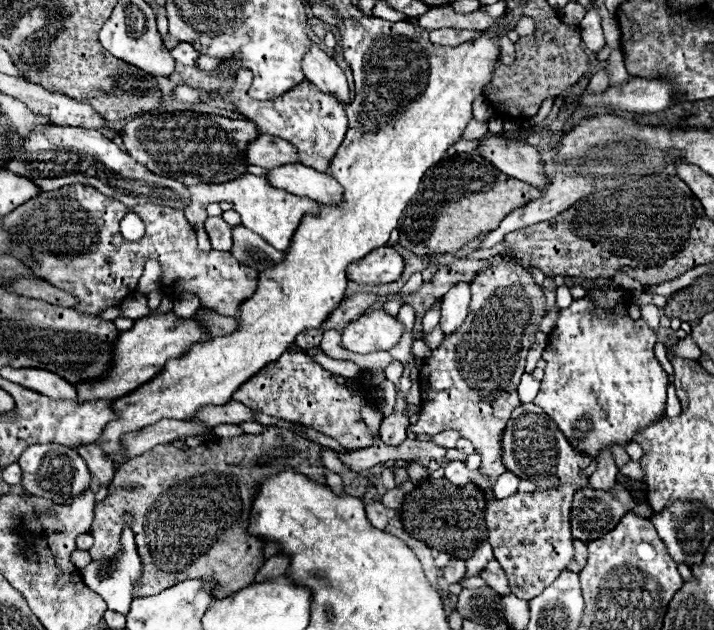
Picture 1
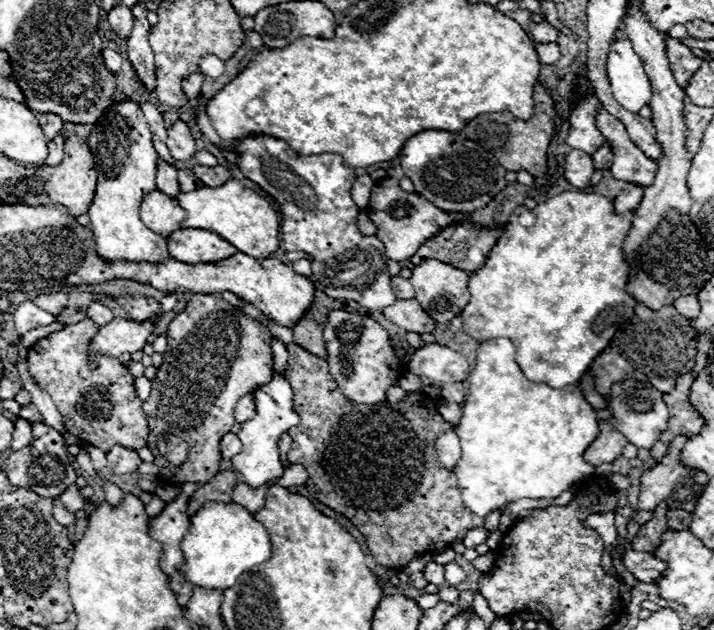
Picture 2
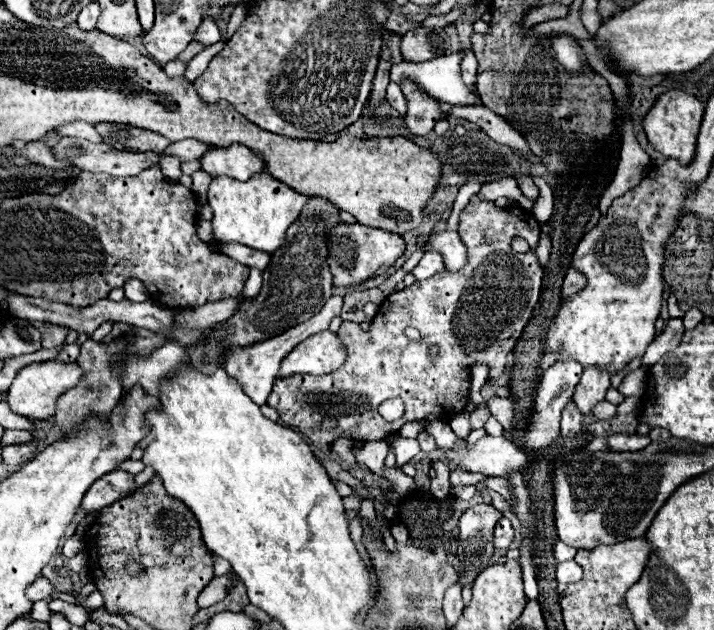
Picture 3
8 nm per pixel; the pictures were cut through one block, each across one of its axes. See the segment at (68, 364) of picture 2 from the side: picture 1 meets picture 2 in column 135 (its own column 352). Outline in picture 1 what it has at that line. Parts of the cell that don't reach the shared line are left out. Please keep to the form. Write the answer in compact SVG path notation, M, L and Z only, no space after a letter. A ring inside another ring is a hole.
M284 352L276 364L268 364L262 368L252 380L246 380L232 400L240 400L250 404L250 408L260 410L262 414L284 418L290 422L306 424L318 432L324 432L340 442L346 450L368 448L376 442L376 436L366 426L360 410L368 404L376 404L372 398L376 396L376 386L370 384L368 378L356 378L356 388L348 388L336 382L336 374L322 368L314 362L312 356L304 352Z

